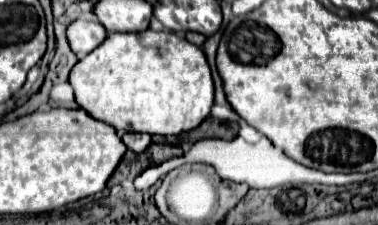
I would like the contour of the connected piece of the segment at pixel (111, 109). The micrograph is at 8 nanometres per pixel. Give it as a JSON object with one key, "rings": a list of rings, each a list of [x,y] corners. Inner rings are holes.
{"rings":[[[168,31],[110,33],[100,47],[74,65],[70,85],[78,105],[94,119],[150,135],[190,131],[210,115],[214,105],[214,81],[204,51]]]}

